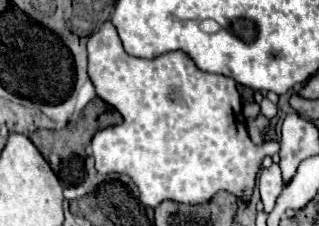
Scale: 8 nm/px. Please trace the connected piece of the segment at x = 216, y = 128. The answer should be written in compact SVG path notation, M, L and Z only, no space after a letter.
M110 21L88 39L88 75L96 93L106 95L112 107L126 117L124 123L92 139L96 169L102 175L128 175L140 191L140 201L148 207L166 199L200 205L218 191L234 195L238 205L248 205L266 153L248 137L234 79L200 71L180 51L156 59L132 57L124 51Z

